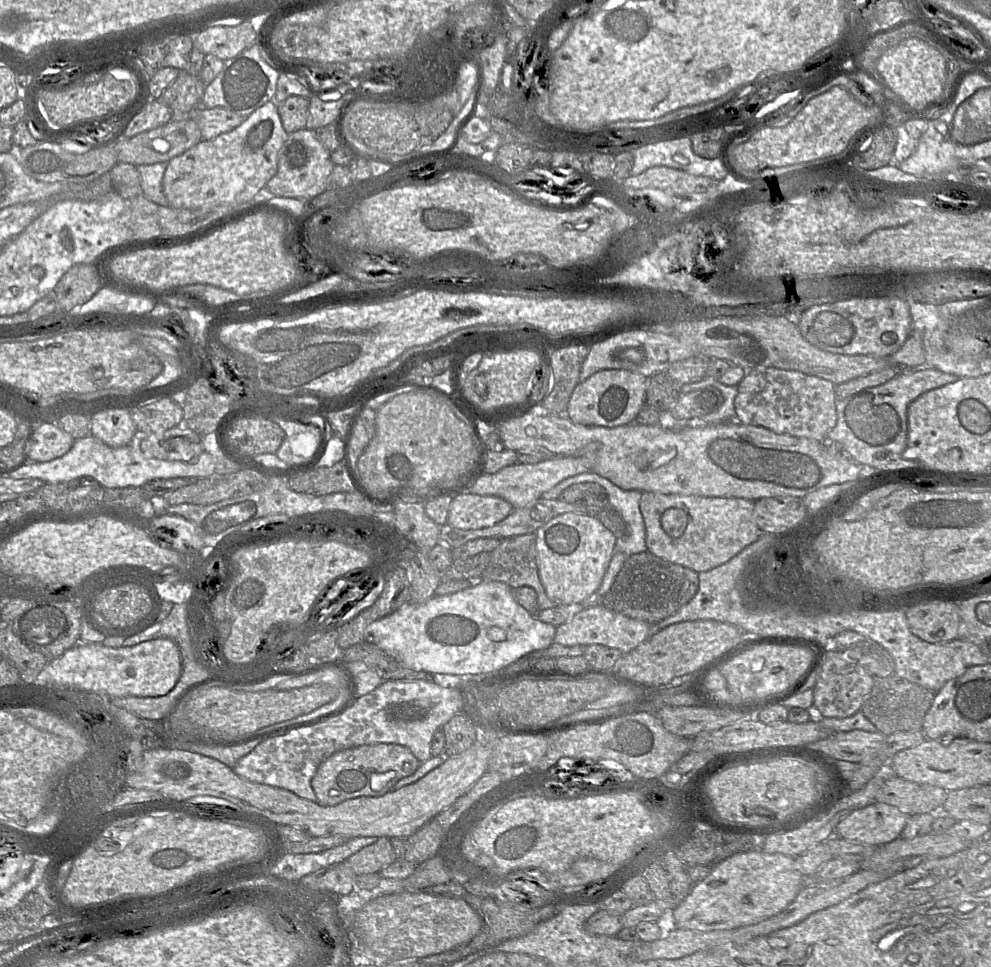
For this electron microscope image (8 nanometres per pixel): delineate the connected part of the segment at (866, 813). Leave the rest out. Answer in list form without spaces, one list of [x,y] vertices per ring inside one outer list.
[[[874,802],[844,817],[834,836],[873,847],[883,846],[901,837],[908,817],[896,806]]]

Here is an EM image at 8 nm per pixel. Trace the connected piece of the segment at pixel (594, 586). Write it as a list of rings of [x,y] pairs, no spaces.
[[[566,512],[539,528],[536,536],[540,579],[556,606],[580,604],[599,589],[616,552],[617,537],[598,518]]]

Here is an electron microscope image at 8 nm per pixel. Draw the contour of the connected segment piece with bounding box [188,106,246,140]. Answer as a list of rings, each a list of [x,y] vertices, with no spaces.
[[[202,106],[196,108],[188,117],[197,122],[202,140],[211,140],[222,133],[229,132],[238,127],[246,118],[223,107],[206,108]]]

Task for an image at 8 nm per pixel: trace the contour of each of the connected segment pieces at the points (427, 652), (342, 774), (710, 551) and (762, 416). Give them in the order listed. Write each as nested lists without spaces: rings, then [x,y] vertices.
[[[482,581],[471,585],[470,587],[458,591],[453,594],[433,596],[428,601],[423,604],[414,604],[410,601],[404,603],[400,608],[398,608],[393,613],[384,616],[380,619],[373,621],[365,630],[365,640],[366,642],[371,642],[375,644],[382,651],[387,653],[391,658],[396,660],[398,663],[406,666],[407,668],[414,669],[416,671],[424,671],[431,674],[451,674],[451,675],[481,675],[480,677],[494,675],[503,671],[499,671],[513,662],[517,661],[524,655],[536,651],[542,650],[554,643],[554,638],[556,634],[555,626],[540,621],[537,617],[530,614],[526,609],[524,609],[513,597],[512,588],[499,581]]]
[[[386,743],[362,745],[335,752],[325,759],[317,768],[311,786],[319,805],[334,806],[361,796],[382,796],[400,779],[412,775],[419,765],[419,760],[405,746]]]
[[[642,492],[640,510],[645,522],[647,549],[658,557],[695,571],[713,569],[730,560],[760,537],[762,532],[753,519],[754,502],[736,497]]]
[[[769,367],[747,371],[737,387],[734,406],[738,423],[816,441],[826,440],[837,423],[836,386],[828,380],[799,371]]]

